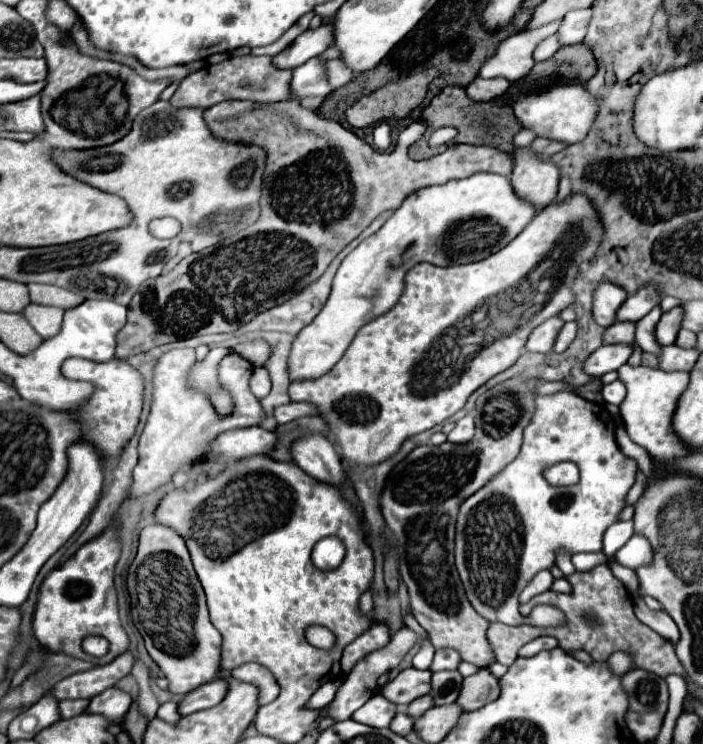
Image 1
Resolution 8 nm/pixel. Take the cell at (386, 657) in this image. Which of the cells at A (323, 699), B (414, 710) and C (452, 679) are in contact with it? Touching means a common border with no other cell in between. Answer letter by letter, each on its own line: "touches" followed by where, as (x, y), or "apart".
A: touches (334, 695)
B: apart
C: apart

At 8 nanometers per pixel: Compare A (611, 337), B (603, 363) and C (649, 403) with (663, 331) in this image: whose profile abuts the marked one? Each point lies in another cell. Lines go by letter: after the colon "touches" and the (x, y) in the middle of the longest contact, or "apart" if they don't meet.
A: apart
B: apart
C: apart

